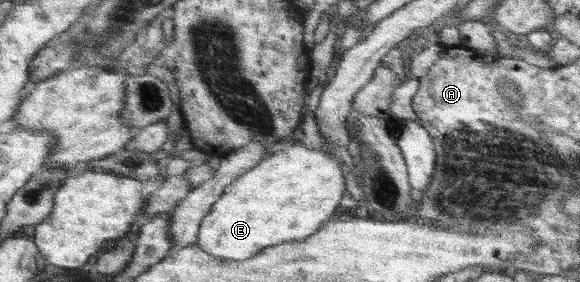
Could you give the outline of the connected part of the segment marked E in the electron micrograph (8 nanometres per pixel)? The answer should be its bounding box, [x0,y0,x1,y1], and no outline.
[196,141,345,261]

